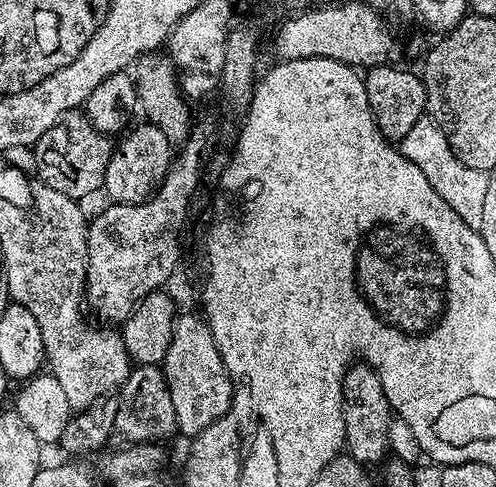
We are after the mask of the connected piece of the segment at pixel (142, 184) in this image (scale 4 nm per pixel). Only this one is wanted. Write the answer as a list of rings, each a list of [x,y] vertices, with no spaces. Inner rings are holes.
[[[139,123],[124,136],[126,139],[122,143],[118,142],[114,146],[113,155],[105,170],[103,191],[110,195],[108,198],[114,203],[142,203],[143,200],[150,199],[156,193],[157,186],[165,179],[169,164],[173,161],[175,151],[174,148],[169,148],[172,146],[167,133],[163,133],[163,129],[159,129],[154,123]]]

